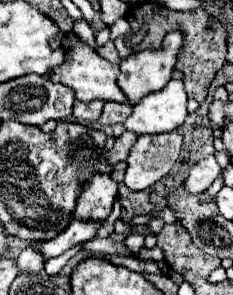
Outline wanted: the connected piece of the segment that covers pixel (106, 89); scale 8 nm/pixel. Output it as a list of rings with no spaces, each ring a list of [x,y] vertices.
[[[63,38],[61,42],[65,48],[71,48],[71,60],[65,60],[57,70],[49,74],[53,82],[65,84],[75,90],[75,98],[81,102],[91,102],[91,100],[103,100],[103,102],[119,102],[119,104],[129,104],[125,102],[125,94],[121,94],[121,88],[117,86],[117,76],[119,76],[119,66],[105,60],[103,56],[97,54],[95,48],[87,46],[81,40],[69,40]]]

